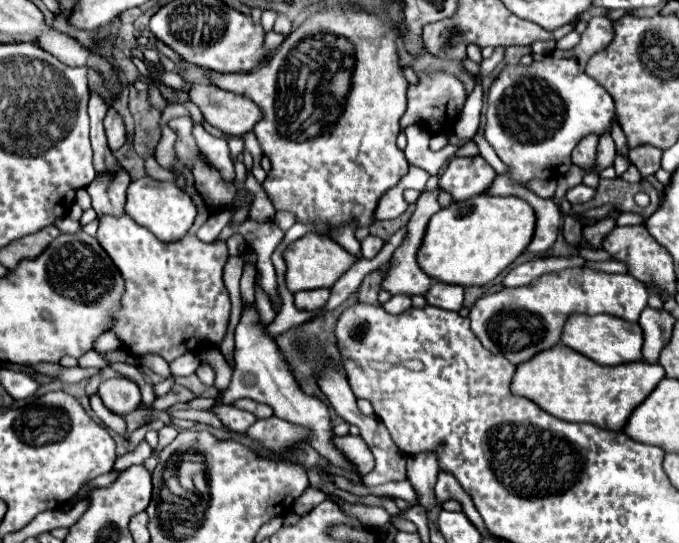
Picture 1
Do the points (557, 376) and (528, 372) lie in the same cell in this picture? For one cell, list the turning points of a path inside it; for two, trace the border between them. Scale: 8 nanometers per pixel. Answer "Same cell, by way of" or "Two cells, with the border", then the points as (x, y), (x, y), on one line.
Same cell, by way of (540, 377)

